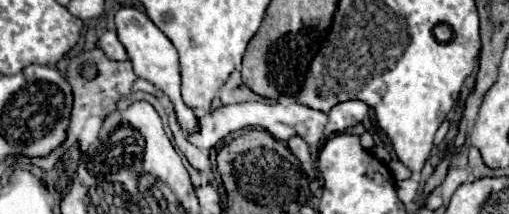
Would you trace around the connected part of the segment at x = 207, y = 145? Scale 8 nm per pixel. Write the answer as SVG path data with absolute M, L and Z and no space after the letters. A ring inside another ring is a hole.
M240 103L240 105L226 105L224 109L218 109L214 113L196 113L198 121L200 121L200 129L188 133L188 141L200 149L212 149L214 145L218 145L224 137L228 137L234 131L246 129L246 127L262 127L270 133L274 133L276 137L280 137L282 129L288 125L290 129L294 129L296 135L300 135L308 145L314 145L322 139L324 133L324 125L326 125L326 113L324 111L316 111L308 105L302 103L276 103L276 105L268 105L268 103Z

